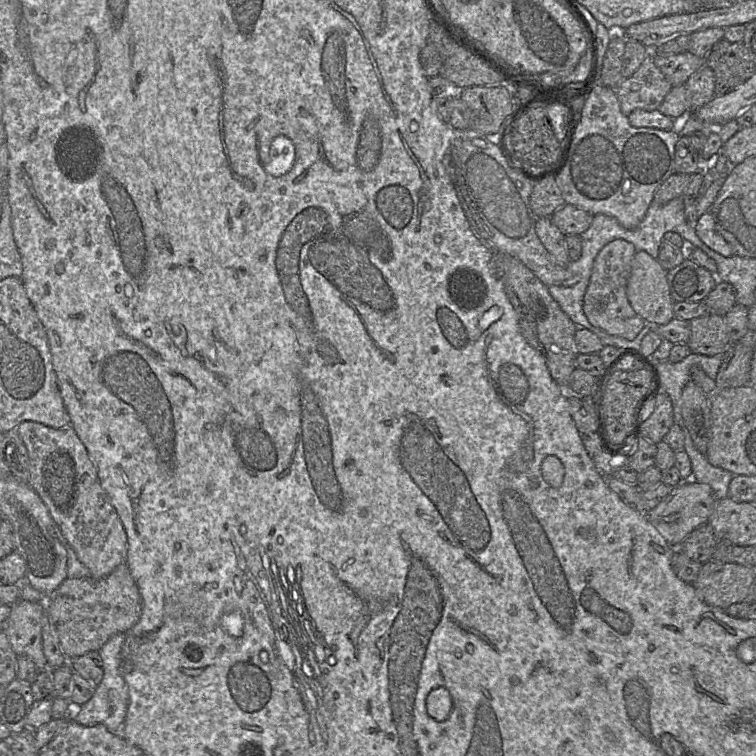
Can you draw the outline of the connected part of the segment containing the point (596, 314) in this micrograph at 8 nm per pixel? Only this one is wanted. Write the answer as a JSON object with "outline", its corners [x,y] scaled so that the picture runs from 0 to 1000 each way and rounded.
{"outline":[[[813,316],[802,323],[786,343],[771,397],[772,415],[784,431],[829,450],[840,448],[853,430],[853,425],[836,407],[828,388],[840,335],[839,324],[824,316]]]}

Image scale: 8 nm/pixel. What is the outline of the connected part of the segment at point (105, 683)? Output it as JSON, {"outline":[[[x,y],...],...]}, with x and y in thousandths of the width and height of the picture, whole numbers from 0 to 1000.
{"outline":[[[164,837],[149,840],[131,860],[138,882],[138,894],[132,905],[127,909],[122,923],[107,935],[97,939],[90,948],[110,960],[138,959],[149,970],[159,970],[168,947],[171,934],[171,910],[160,888],[160,861],[165,848]]]}

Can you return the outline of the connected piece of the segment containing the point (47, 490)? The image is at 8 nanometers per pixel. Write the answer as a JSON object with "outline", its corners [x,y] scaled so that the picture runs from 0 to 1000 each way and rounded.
{"outline":[[[32,557],[22,570],[38,603],[37,640],[61,668],[65,680],[123,765],[143,762],[167,743],[168,714],[159,685],[135,646],[128,620],[112,590],[91,562],[69,566]]]}

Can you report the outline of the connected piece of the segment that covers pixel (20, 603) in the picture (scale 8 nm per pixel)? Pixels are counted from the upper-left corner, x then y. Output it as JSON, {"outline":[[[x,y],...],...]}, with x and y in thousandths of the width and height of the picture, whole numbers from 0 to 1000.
{"outline":[[[25,792],[15,800],[15,810],[5,824],[5,836],[22,868],[41,870],[52,886],[63,885],[56,853],[61,800]]]}

